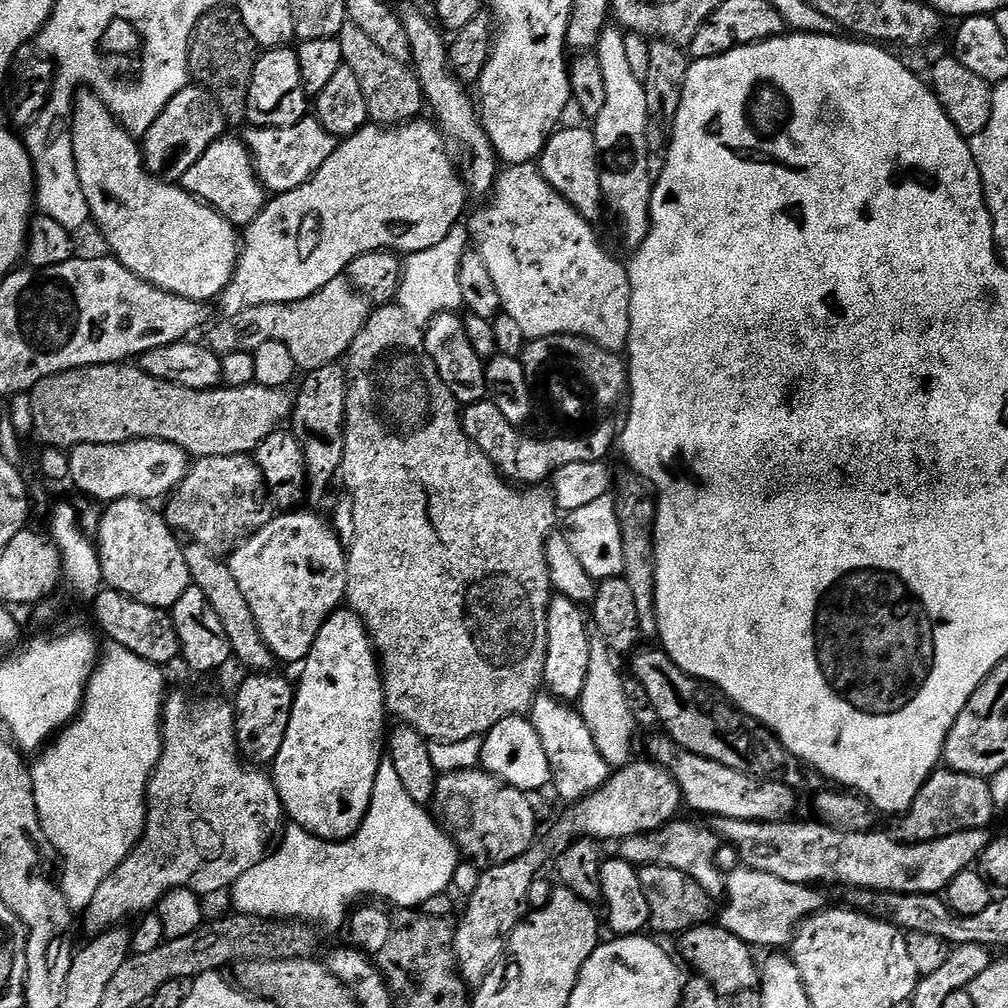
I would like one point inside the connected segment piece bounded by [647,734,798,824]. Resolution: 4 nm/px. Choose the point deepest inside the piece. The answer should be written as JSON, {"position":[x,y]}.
{"position":[708,787]}

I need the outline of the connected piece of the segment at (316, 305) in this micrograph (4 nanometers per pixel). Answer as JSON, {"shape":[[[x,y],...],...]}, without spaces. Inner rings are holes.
{"shape":[[[343,275],[334,278],[334,282],[326,282],[326,286],[310,294],[310,298],[254,306],[250,310],[242,310],[242,314],[220,318],[212,329],[207,329],[206,344],[221,357],[239,352],[253,353],[266,342],[282,342],[294,357],[297,369],[310,373],[347,357],[354,338],[358,338],[362,326],[366,326],[369,311],[370,305],[364,293],[355,288],[347,275]]]}

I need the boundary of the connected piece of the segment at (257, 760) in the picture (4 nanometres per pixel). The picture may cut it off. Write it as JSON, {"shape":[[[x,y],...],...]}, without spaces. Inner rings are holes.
{"shape":[[[266,672],[245,675],[245,680],[241,682],[240,689],[236,692],[236,716],[232,713],[231,706],[224,700],[215,700],[212,696],[200,696],[195,700],[194,697],[186,696],[182,692],[169,691],[167,693],[162,709],[164,748],[160,751],[160,761],[156,763],[156,769],[152,771],[152,777],[148,783],[148,817],[144,819],[144,834],[140,837],[131,854],[108,875],[102,882],[102,886],[98,886],[98,891],[95,892],[88,911],[83,913],[82,916],[84,928],[88,931],[88,934],[106,932],[113,926],[120,926],[128,922],[124,920],[130,919],[131,916],[137,915],[136,917],[139,917],[141,914],[151,913],[159,905],[161,898],[175,888],[185,888],[195,892],[201,898],[208,898],[211,892],[220,892],[223,888],[224,891],[231,889],[236,880],[242,878],[242,874],[246,874],[246,870],[250,870],[268,859],[270,855],[268,847],[271,846],[272,840],[277,839],[276,841],[279,841],[281,839],[279,836],[280,831],[284,828],[284,824],[286,825],[286,813],[284,803],[280,800],[280,795],[276,789],[275,780],[272,779],[265,769],[263,772],[262,769],[255,768],[252,764],[271,765],[275,761],[278,750],[282,750],[282,738],[286,738],[286,730],[290,726],[294,688],[291,683],[288,685],[282,677],[276,675]],[[240,752],[252,764],[244,765]]]}

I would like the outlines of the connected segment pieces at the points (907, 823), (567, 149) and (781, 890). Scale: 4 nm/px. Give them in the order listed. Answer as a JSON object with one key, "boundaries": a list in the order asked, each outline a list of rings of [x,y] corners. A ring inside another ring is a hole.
{"boundaries":[[[[938,768],[921,783],[907,812],[891,828],[892,838],[901,844],[921,844],[968,829],[987,829],[996,814],[996,802],[989,784],[985,777]]],[[[591,127],[563,128],[553,132],[540,151],[540,173],[559,196],[566,198],[566,202],[578,210],[580,216],[589,222],[596,222],[600,216],[600,207],[603,209],[606,204],[600,181],[602,161],[596,150],[596,133]]],[[[676,818],[652,833],[626,837],[619,841],[618,848],[619,859],[637,866],[657,864],[681,871],[686,876],[691,876],[707,893],[716,898],[725,892],[728,883],[728,905],[721,910],[718,923],[730,934],[742,938],[742,942],[757,949],[760,947],[776,950],[779,949],[776,948],[779,944],[787,945],[809,911],[809,889],[805,885],[774,878],[774,874],[749,872],[741,864],[736,866],[736,872],[728,874],[716,862],[718,852],[722,849],[721,837],[713,829],[710,831],[696,824],[687,824],[682,818]]]]}

